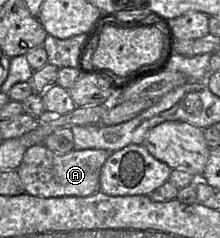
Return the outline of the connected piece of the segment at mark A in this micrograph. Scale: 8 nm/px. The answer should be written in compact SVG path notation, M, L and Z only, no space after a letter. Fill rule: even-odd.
M44 144L26 149L17 173L23 183L25 193L44 197L77 196L86 197L100 191L101 168L110 153L104 149L72 150L63 155L49 150Z

